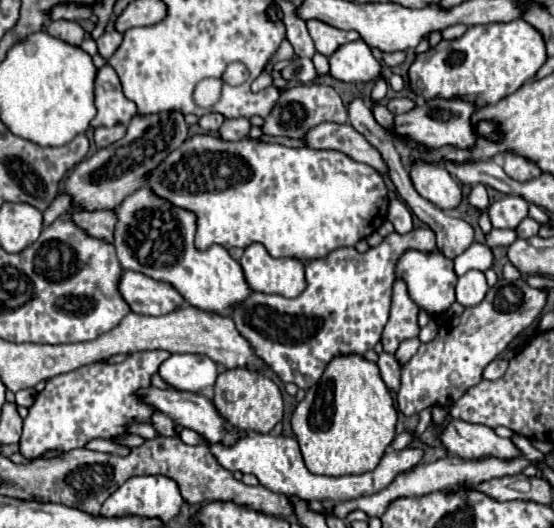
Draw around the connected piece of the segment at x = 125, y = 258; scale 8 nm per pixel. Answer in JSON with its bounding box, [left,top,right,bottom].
[114,188,250,316]

